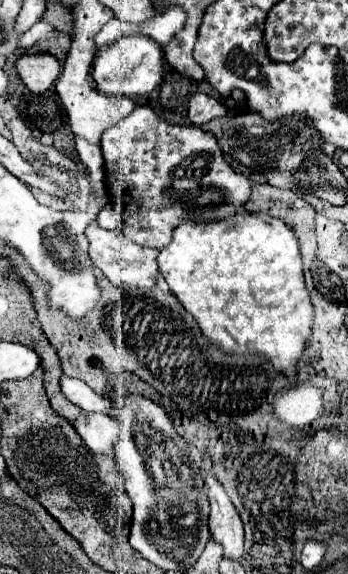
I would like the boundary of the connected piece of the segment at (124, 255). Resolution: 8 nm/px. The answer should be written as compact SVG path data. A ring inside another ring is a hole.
M89 224L89 228L85 230L85 236L89 240L89 256L95 262L95 266L117 286L117 288L129 288L129 286L139 286L139 288L147 288L151 290L157 284L157 276L159 276L159 266L157 266L157 248L147 248L147 246L139 246L133 240L125 238L119 230L101 230L93 224Z

